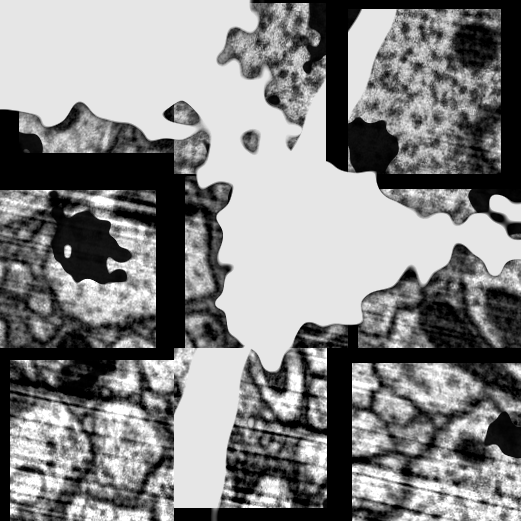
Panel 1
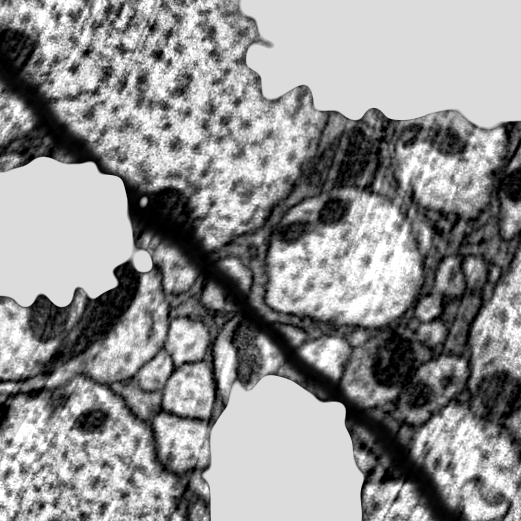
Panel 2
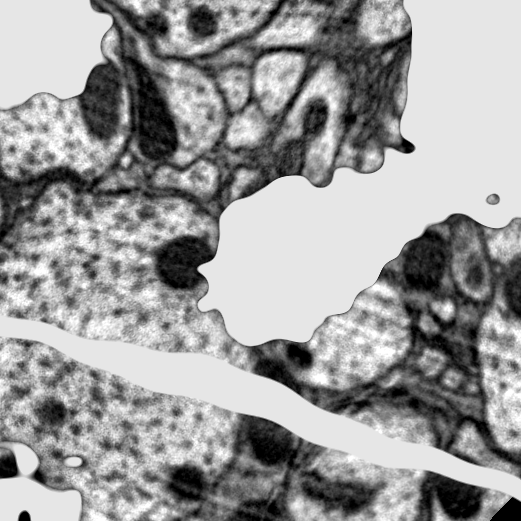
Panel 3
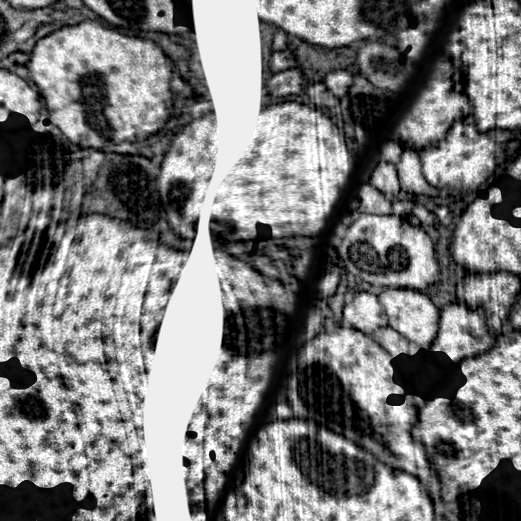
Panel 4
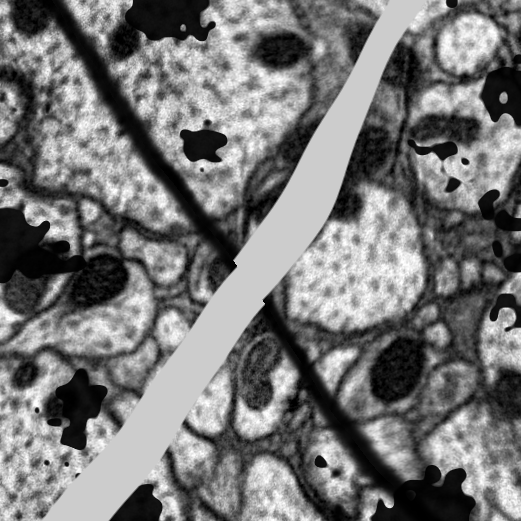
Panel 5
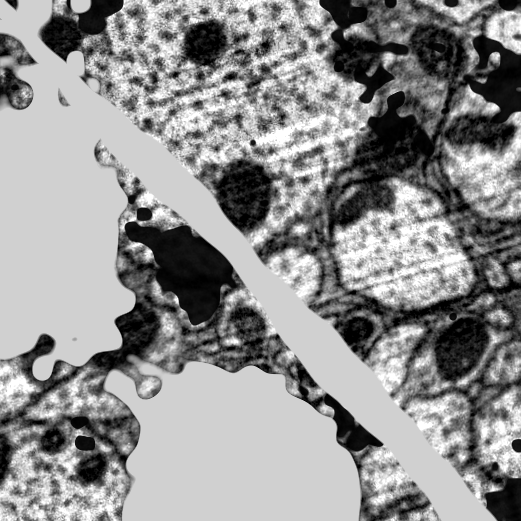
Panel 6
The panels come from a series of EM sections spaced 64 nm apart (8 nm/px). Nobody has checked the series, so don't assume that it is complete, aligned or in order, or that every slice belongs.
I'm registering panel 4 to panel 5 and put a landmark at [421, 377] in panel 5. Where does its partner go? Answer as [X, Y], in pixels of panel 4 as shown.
[381, 92]

